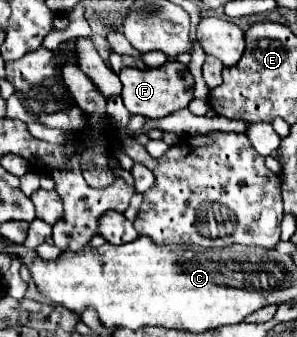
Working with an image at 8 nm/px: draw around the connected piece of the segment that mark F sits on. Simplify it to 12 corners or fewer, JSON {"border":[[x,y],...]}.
{"border":[[179,61],[119,73],[129,113],[161,119],[193,99]]}

